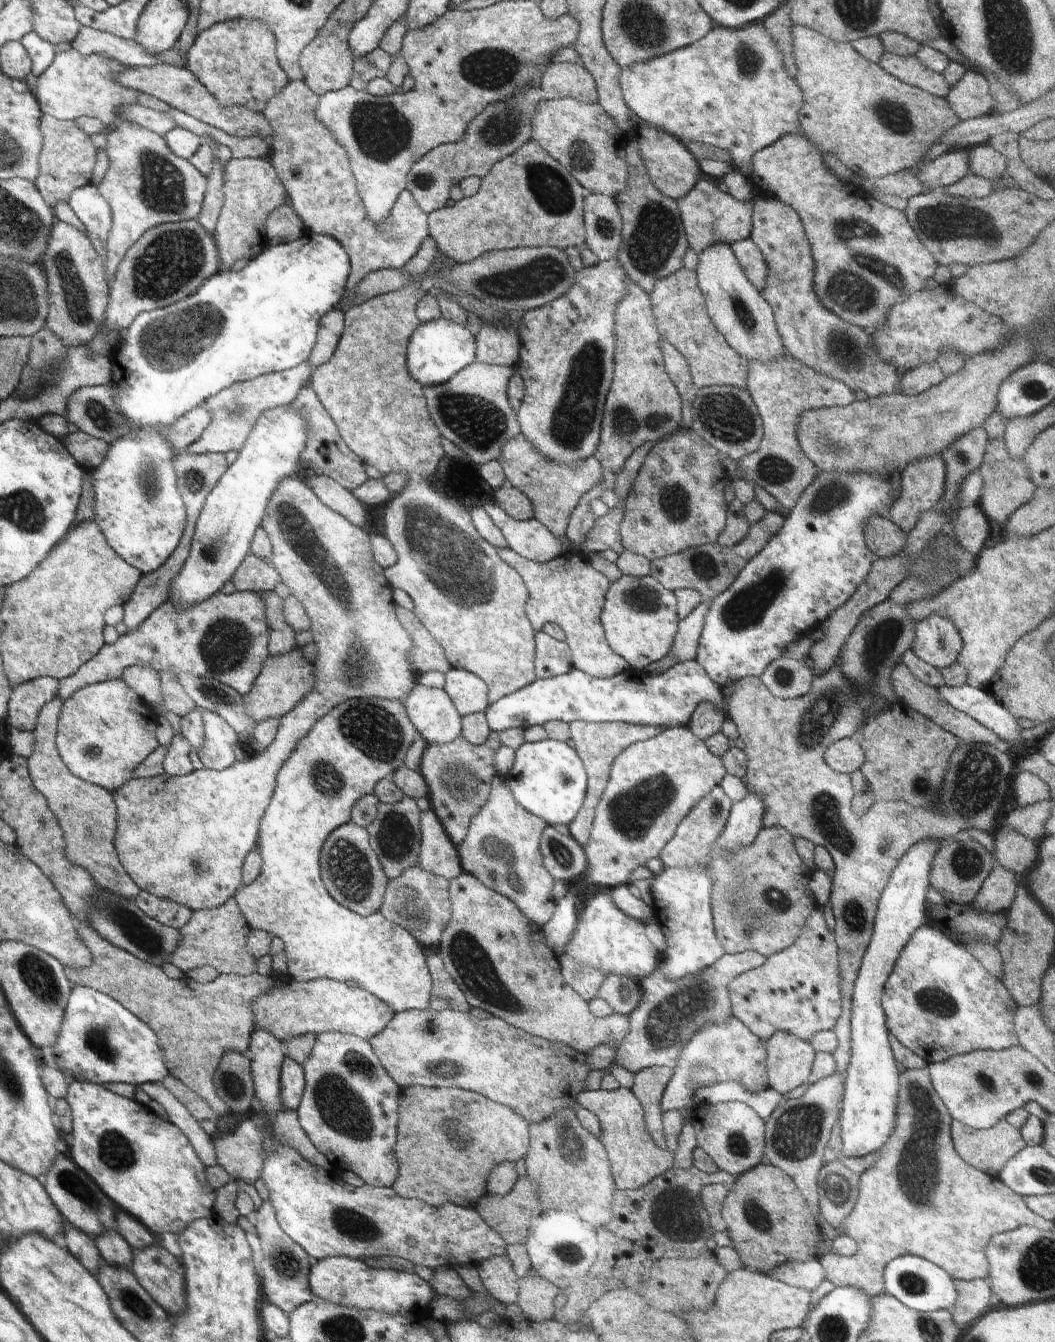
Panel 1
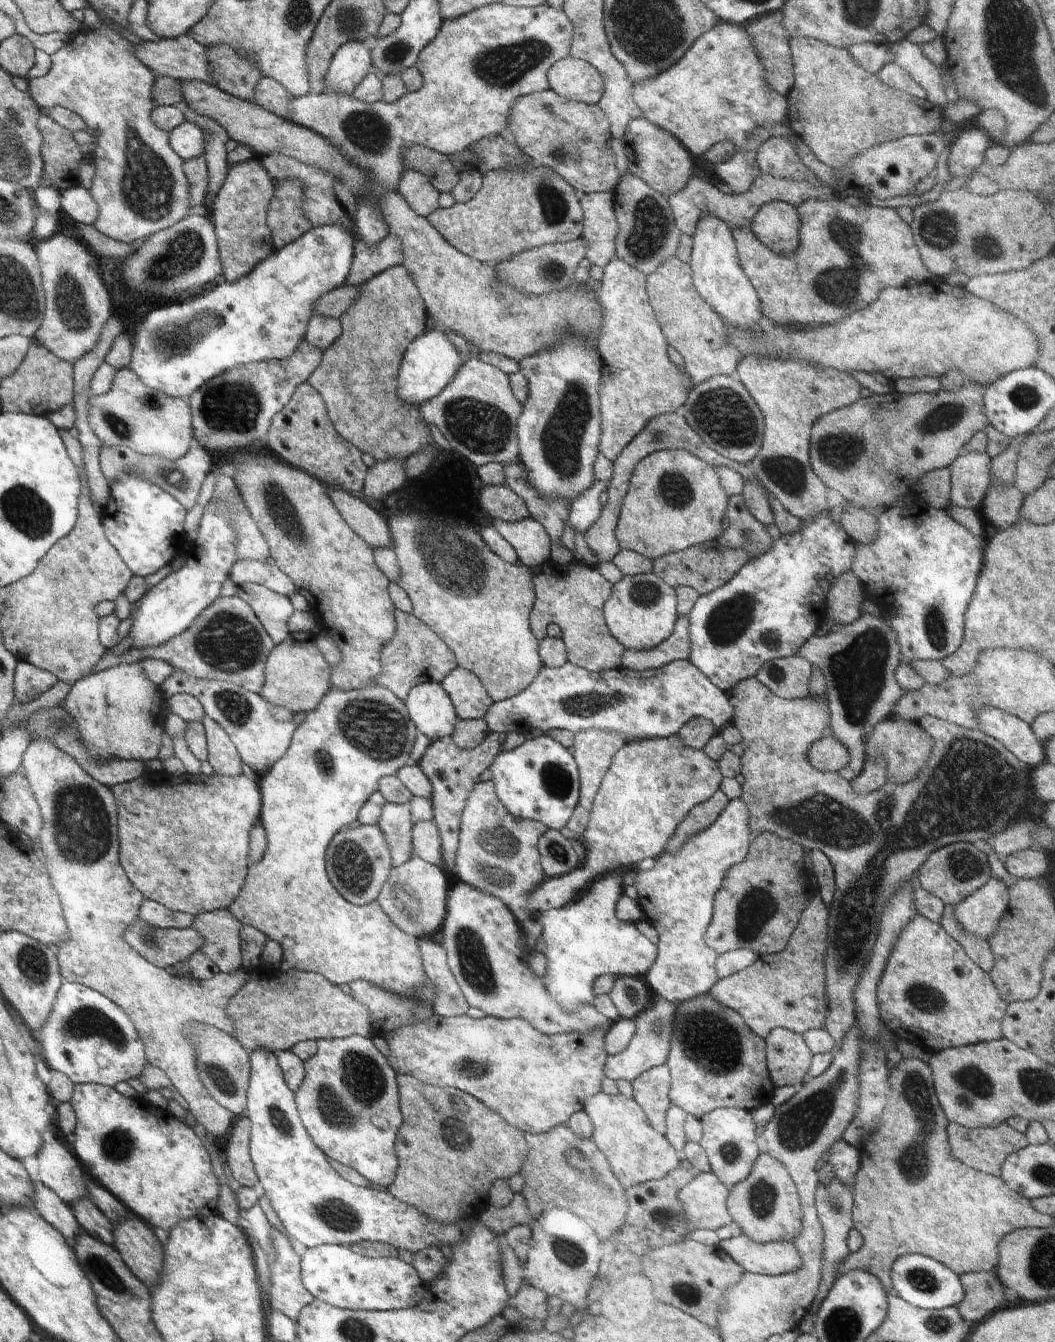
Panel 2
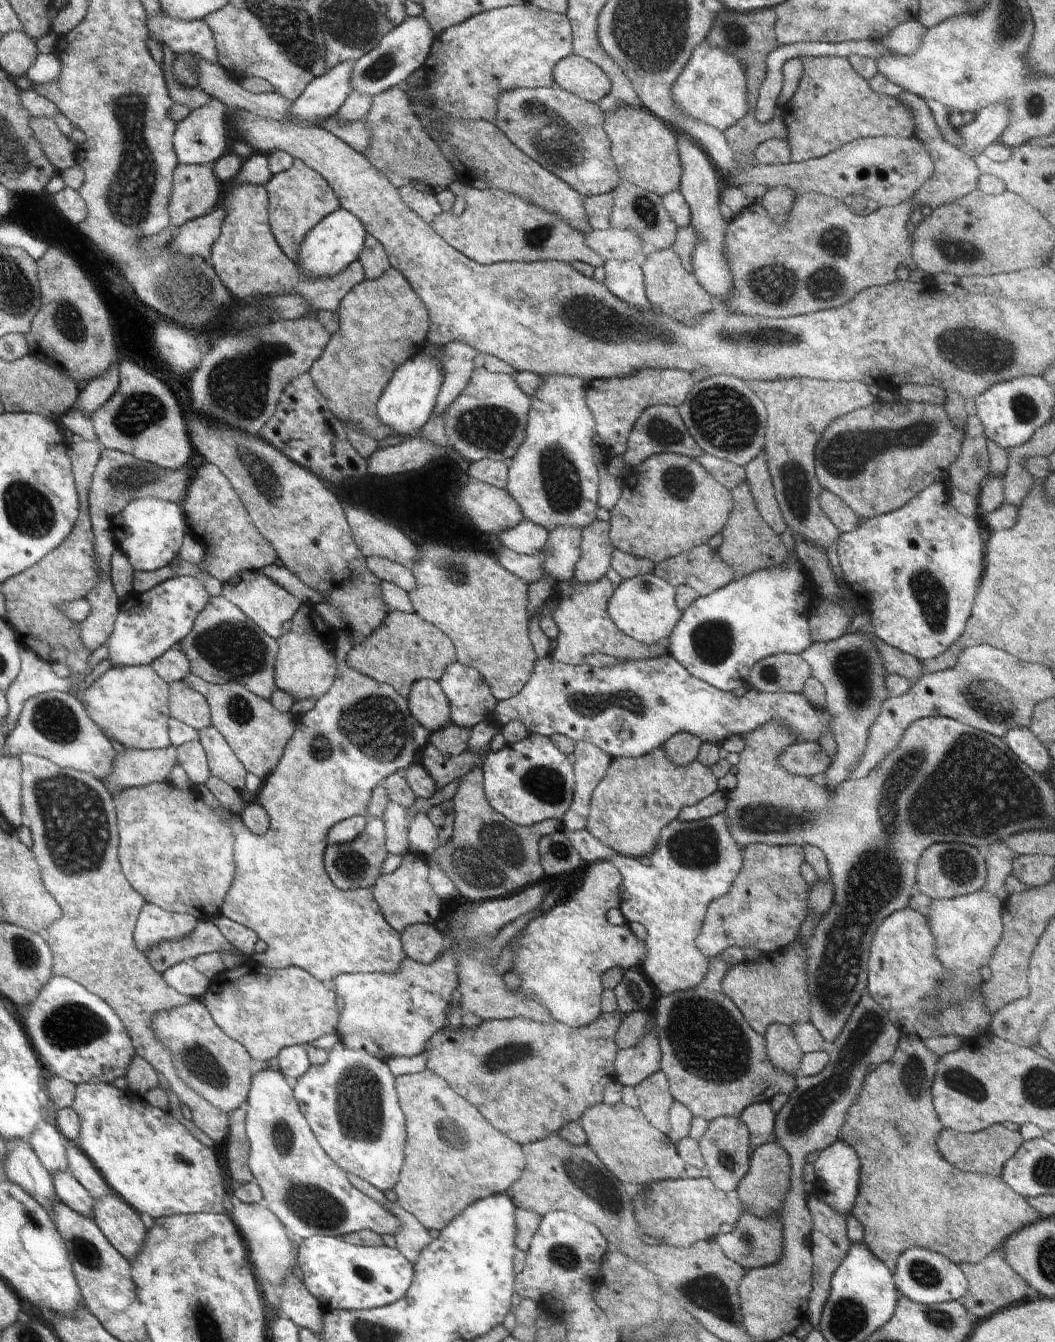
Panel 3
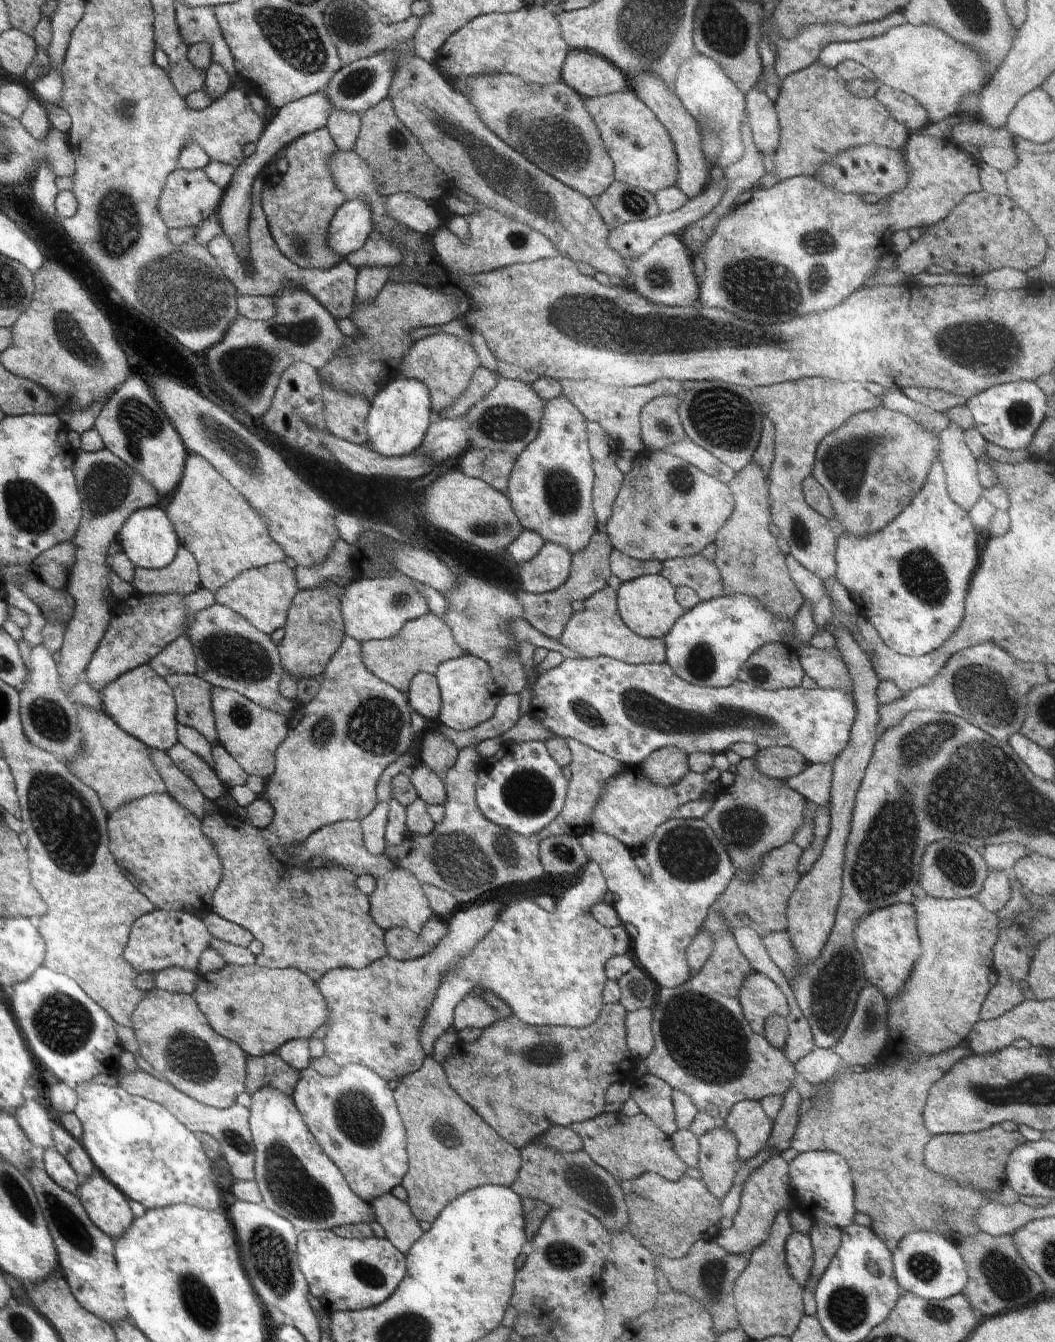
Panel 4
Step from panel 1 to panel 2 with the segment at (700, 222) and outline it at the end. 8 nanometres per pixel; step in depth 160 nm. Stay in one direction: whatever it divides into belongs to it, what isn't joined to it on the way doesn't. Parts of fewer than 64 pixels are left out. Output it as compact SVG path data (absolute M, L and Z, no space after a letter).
M697 167L696 172L689 178L684 189L676 194L667 197L668 204L671 206L677 227L688 237L693 237L699 220L705 215L712 215L724 224L731 232L738 228L750 228L754 215L760 210L763 204L772 201L784 201L797 207L806 199L836 199L839 194L834 188L828 185L819 184L812 188L808 182L799 182L790 179L781 179L771 175L758 175L753 181L752 186L743 193L722 193L720 189L706 180L704 169Z

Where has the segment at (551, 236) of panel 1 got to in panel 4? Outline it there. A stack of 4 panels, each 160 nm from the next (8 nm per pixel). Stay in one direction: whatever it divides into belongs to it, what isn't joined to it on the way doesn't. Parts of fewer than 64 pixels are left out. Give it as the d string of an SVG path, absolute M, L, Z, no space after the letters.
M449 187L448 191L449 194L459 198L462 202L482 208L482 210L476 209L474 214L465 217L469 228L467 243L456 238L455 234L445 224L442 224L430 236L430 242L432 242L435 252L439 254L445 265L450 266L450 269L455 273L485 273L497 268L503 269L507 266L528 264L540 259L562 256L556 245L553 245L548 237L540 234L527 224L515 221L512 217L504 216L493 208L481 205L472 195L456 187Z

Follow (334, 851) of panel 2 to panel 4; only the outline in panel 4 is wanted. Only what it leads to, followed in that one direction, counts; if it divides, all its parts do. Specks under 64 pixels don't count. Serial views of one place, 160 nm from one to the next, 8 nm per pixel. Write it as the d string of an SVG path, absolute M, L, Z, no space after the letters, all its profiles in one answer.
M384 801L377 803L374 810L360 819L363 830L363 841L370 854L382 855L387 846L385 841L385 826L389 813L389 803Z

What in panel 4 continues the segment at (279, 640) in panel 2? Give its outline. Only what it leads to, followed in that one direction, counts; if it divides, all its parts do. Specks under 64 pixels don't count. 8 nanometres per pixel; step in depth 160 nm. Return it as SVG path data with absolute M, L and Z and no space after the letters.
M282 561L262 568L245 570L236 578L215 590L214 593L215 602L222 603L248 622L251 622L254 628L271 635L286 624L287 612L298 591L293 569L288 568Z

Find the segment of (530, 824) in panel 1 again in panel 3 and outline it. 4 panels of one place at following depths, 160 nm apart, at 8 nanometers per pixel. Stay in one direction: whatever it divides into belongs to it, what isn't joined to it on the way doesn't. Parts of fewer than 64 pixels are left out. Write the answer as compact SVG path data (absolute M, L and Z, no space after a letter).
M480 765L473 767L460 779L460 785L451 800L455 810L453 837L426 860L432 860L452 879L462 900L476 904L506 898L546 879L539 855L539 842L543 836L562 830L562 820L548 819L527 827L517 825L490 806L483 789L483 770Z

